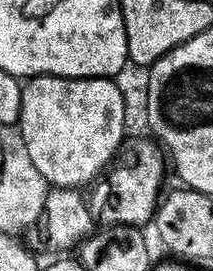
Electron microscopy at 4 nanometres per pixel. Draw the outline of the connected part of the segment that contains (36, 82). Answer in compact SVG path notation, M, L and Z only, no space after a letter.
M37 75L23 83L21 93L21 113L17 124L25 145L29 148L29 158L37 165L41 177L52 188L74 187L83 189L86 183L108 170L117 152L125 142L123 130L127 127L127 103L123 91L115 84L114 78L106 79L66 79L60 75Z

